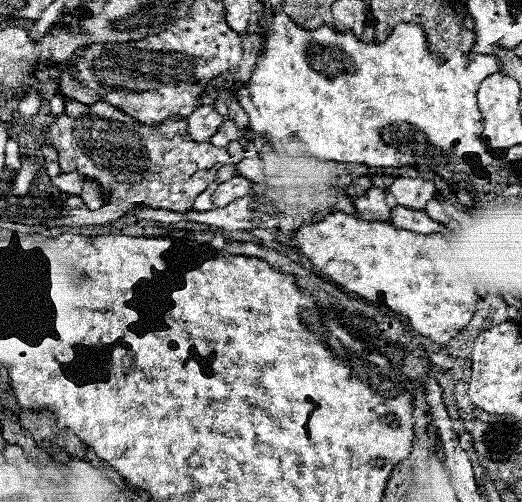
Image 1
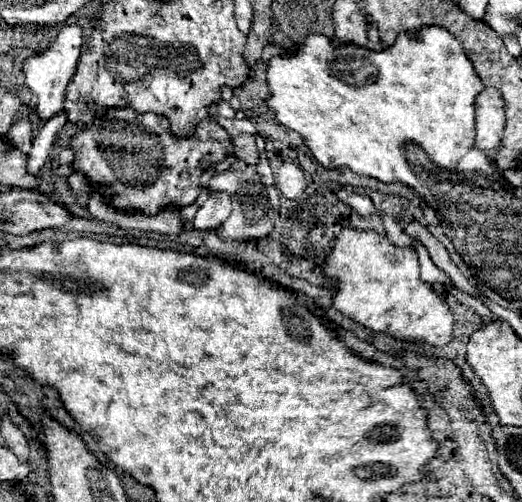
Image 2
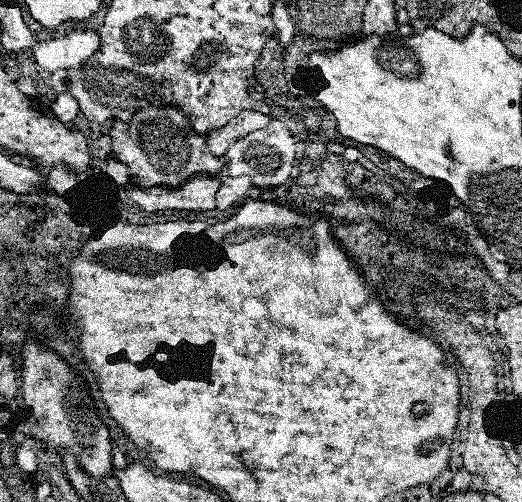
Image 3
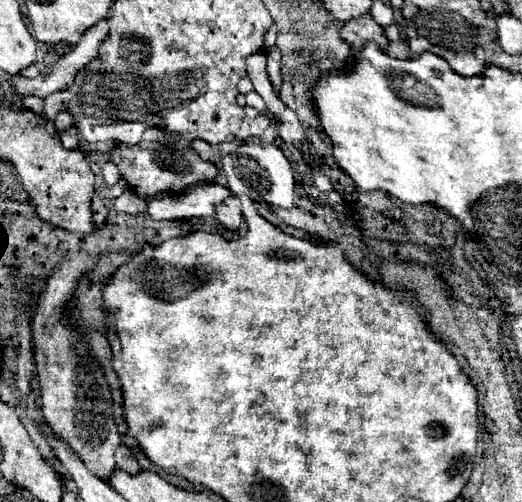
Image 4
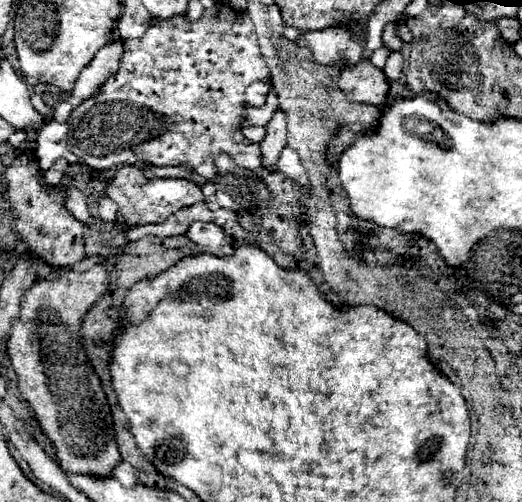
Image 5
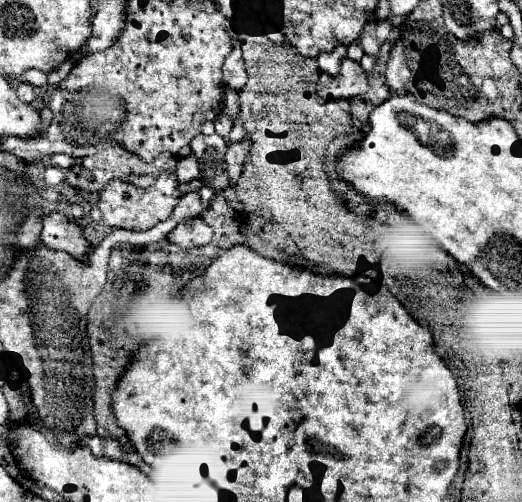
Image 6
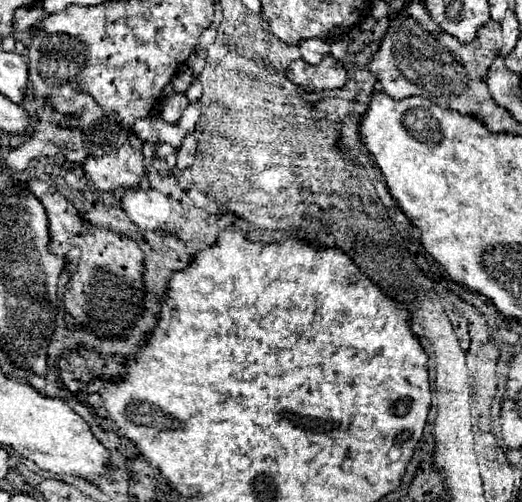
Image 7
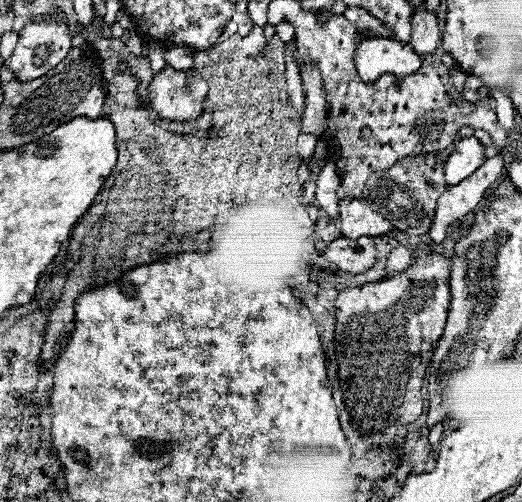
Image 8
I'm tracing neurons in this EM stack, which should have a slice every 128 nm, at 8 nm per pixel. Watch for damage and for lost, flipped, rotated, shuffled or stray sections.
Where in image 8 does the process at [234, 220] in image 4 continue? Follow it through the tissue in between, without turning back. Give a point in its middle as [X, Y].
[353, 256]

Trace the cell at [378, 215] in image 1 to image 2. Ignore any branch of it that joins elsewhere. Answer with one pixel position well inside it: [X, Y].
[362, 204]

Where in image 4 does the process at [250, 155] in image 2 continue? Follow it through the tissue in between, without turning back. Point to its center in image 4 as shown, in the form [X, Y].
[210, 152]

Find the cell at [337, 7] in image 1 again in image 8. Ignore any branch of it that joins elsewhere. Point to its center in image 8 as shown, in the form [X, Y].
[181, 97]

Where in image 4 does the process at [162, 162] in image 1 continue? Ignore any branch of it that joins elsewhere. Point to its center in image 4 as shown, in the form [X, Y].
[164, 161]

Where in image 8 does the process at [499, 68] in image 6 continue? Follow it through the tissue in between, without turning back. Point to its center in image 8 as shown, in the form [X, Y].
[32, 110]

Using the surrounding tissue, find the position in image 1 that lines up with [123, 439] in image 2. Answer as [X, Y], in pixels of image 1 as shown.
[123, 434]

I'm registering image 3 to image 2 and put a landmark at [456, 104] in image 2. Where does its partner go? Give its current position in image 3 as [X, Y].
[485, 86]

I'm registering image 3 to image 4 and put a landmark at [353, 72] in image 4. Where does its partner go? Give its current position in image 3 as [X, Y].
[362, 68]

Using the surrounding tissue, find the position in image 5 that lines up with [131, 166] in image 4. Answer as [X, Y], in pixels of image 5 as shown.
[119, 189]

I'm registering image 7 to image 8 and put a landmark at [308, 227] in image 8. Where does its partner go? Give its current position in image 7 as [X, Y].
[173, 182]

